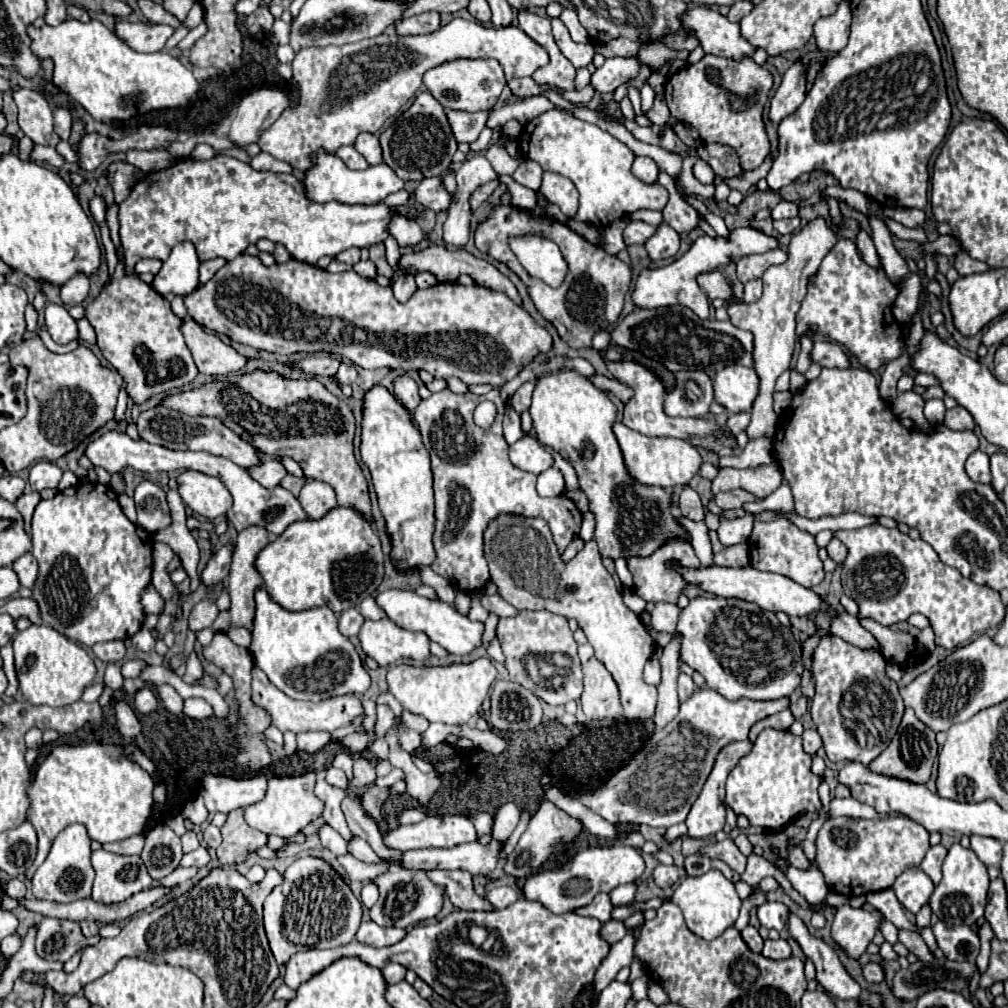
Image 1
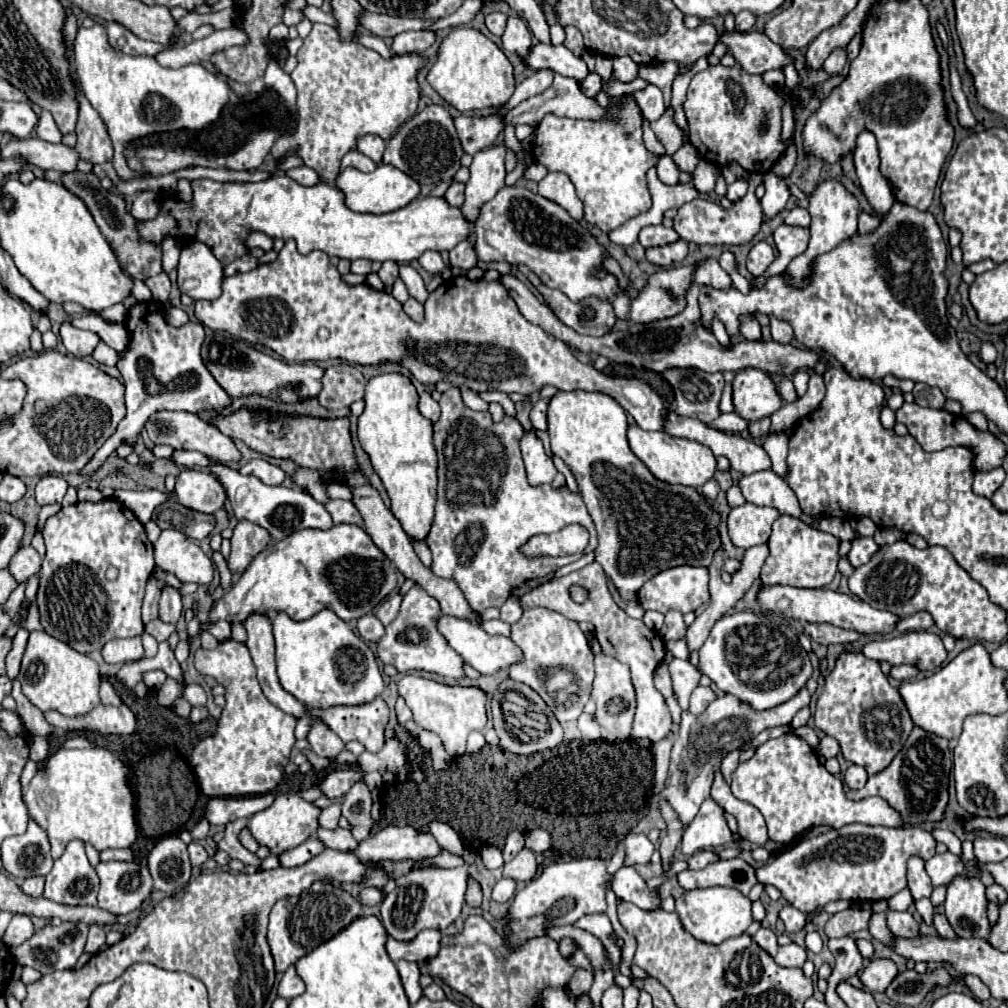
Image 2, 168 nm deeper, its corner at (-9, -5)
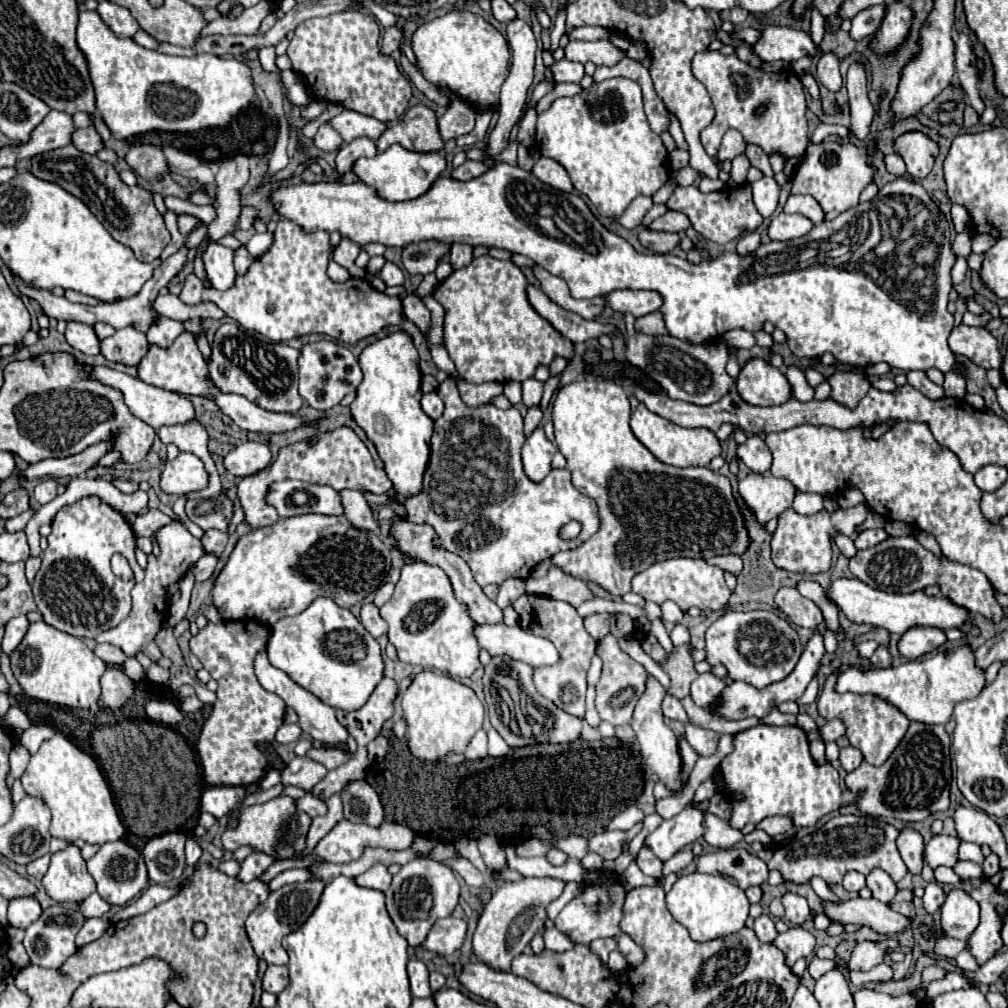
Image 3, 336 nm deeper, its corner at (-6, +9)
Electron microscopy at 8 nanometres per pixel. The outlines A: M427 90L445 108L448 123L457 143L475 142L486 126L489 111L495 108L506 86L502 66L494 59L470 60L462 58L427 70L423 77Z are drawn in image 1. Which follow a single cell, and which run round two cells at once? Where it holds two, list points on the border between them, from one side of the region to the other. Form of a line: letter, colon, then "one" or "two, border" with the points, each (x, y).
A: two, border (445, 109), (460, 109), (470, 112), (488, 111)

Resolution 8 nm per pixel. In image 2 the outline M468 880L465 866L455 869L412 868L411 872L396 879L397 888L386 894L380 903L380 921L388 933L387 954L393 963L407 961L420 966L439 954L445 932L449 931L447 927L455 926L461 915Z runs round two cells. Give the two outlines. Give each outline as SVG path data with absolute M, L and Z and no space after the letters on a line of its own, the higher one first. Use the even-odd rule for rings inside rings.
M465 866L455 869L412 868L411 872L396 879L396 889L386 894L380 903L381 919L388 936L399 942L410 942L426 929L449 931L447 927L455 926L455 921L462 912L468 889L468 873Z
M436 929L421 931L410 942L399 942L397 939L388 936L387 954L395 964L407 961L418 963L420 966L439 954L444 936L445 931Z

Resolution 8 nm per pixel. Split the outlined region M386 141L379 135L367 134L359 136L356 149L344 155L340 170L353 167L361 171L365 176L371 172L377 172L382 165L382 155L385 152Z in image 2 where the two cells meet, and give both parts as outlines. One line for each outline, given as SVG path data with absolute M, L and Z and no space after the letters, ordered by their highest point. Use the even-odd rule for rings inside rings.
M376 134L359 136L356 143L356 151L367 155L378 167L382 165L382 155L385 152L385 148L386 141Z
M349 151L344 155L340 170L344 170L346 167L353 167L361 171L365 176L369 176L371 172L377 172L379 167L376 163L374 163L371 158L367 157L364 153L360 153L360 151Z

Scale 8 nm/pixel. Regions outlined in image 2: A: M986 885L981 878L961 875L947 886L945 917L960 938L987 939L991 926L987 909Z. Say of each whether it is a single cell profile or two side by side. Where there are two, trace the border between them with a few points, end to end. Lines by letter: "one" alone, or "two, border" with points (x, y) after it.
A: one

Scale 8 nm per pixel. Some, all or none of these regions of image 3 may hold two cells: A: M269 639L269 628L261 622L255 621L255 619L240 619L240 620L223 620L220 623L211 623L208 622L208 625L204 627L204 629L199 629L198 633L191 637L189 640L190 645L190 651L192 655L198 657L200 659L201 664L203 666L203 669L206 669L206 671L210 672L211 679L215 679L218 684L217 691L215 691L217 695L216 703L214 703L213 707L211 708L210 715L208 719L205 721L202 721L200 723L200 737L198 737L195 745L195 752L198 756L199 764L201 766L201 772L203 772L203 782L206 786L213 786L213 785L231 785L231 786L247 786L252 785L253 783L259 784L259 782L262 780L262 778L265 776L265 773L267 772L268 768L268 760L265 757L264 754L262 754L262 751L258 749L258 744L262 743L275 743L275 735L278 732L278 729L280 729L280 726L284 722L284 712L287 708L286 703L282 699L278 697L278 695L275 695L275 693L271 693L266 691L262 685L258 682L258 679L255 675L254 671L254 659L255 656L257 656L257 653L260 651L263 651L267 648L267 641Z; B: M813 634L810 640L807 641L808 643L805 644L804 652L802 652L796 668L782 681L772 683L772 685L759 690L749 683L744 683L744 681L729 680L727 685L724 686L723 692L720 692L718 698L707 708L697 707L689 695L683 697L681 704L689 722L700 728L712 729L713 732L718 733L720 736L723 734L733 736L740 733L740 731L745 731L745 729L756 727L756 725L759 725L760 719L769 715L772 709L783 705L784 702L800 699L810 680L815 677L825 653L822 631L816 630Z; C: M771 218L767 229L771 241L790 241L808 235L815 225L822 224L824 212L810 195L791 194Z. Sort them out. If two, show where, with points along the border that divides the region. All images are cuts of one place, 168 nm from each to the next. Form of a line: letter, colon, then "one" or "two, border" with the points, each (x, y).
A: one
B: two, border (706, 709), (717, 712), (727, 720), (739, 720), (749, 716), (754, 716), (758, 720)
C: two, border (780, 210), (788, 213), (803, 214), (815, 224)

